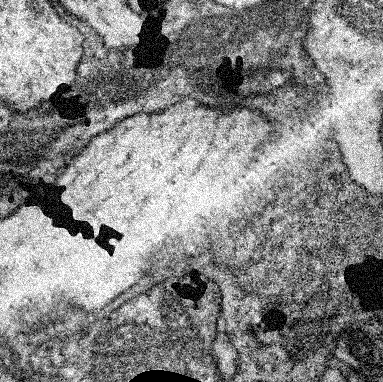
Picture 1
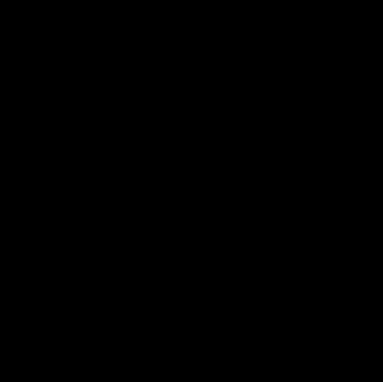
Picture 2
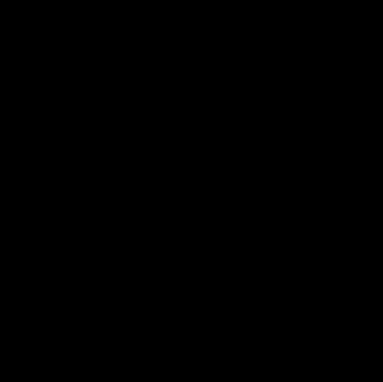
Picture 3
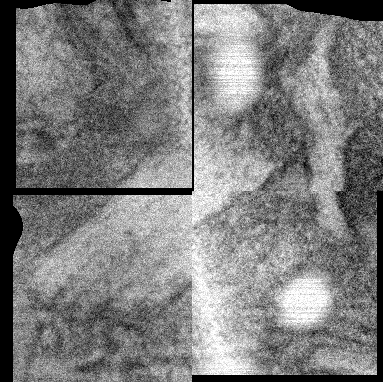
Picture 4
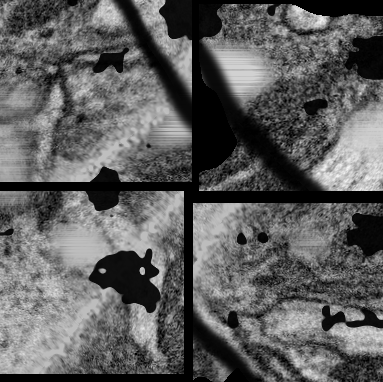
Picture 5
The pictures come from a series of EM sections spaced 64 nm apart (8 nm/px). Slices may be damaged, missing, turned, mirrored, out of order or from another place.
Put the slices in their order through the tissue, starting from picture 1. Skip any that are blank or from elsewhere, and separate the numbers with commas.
1, 4, 5

